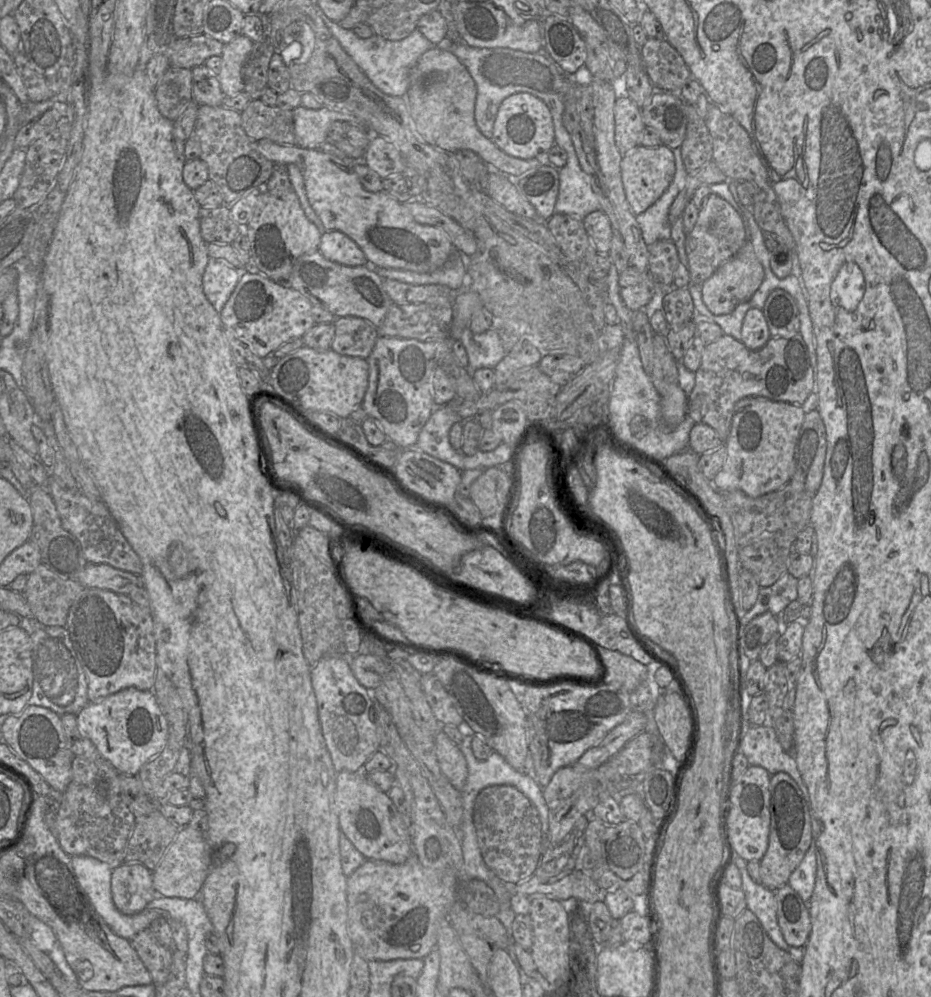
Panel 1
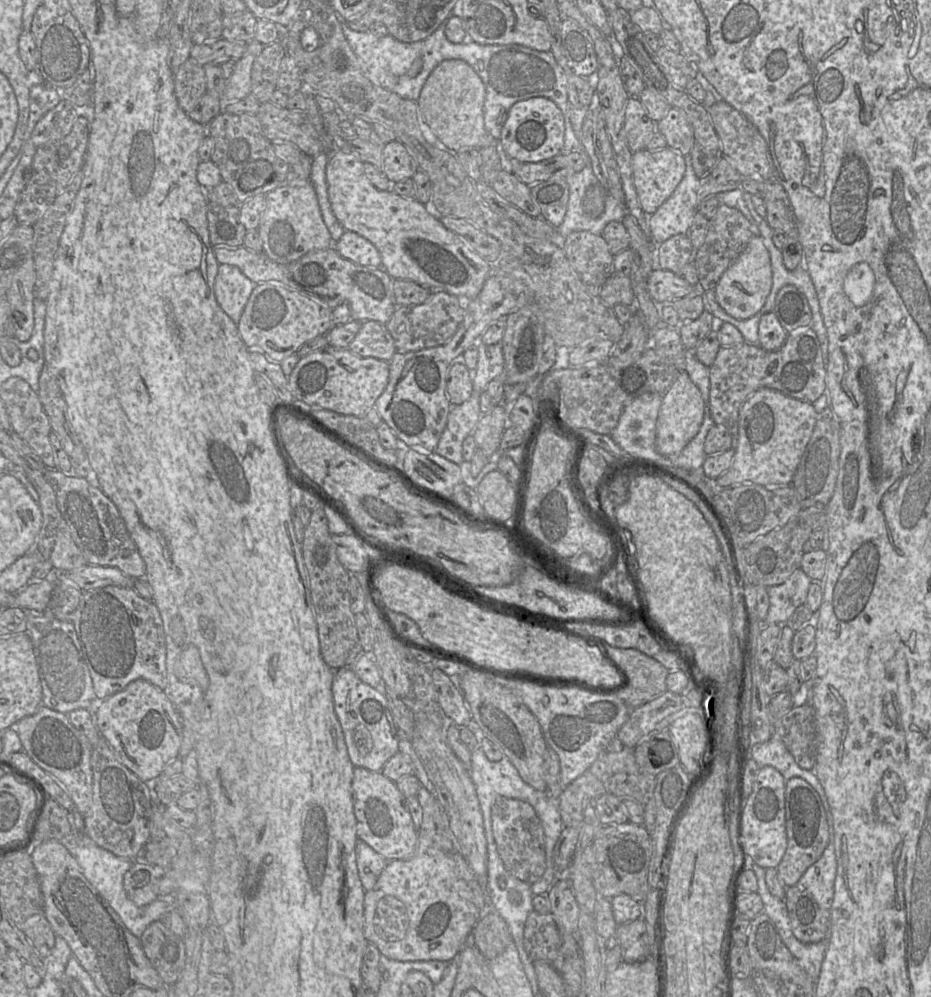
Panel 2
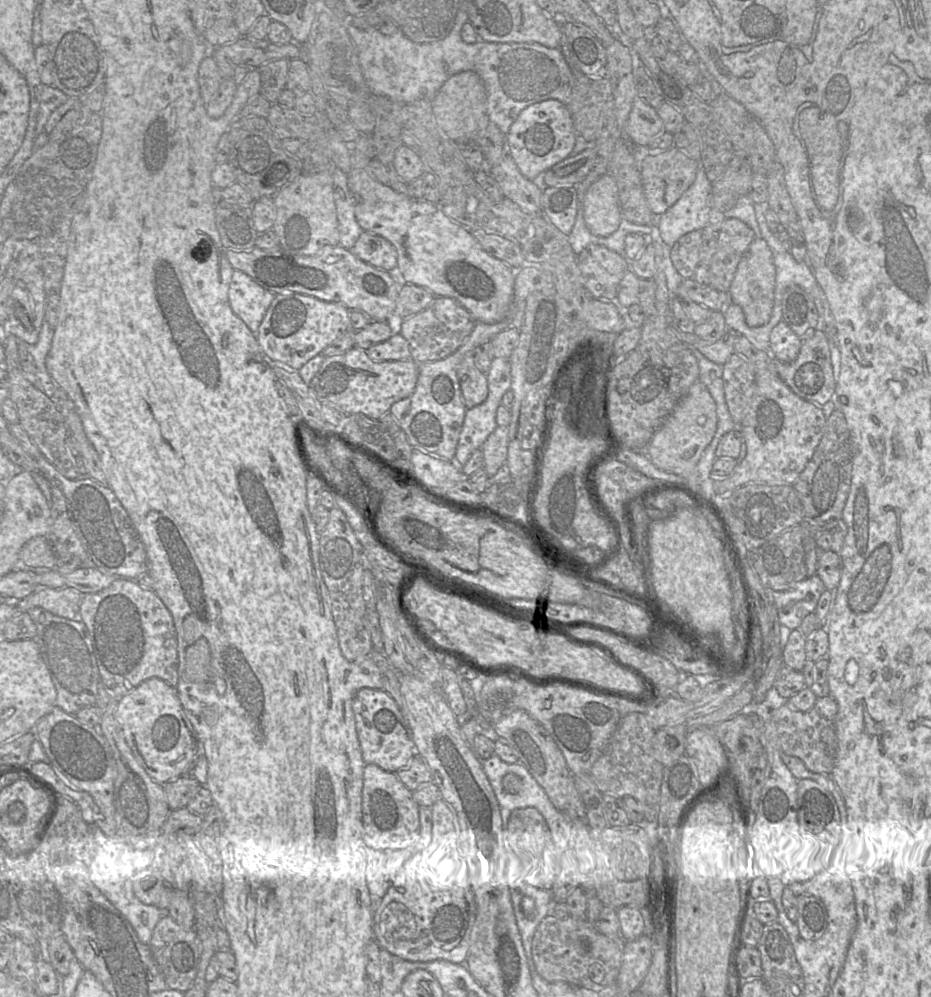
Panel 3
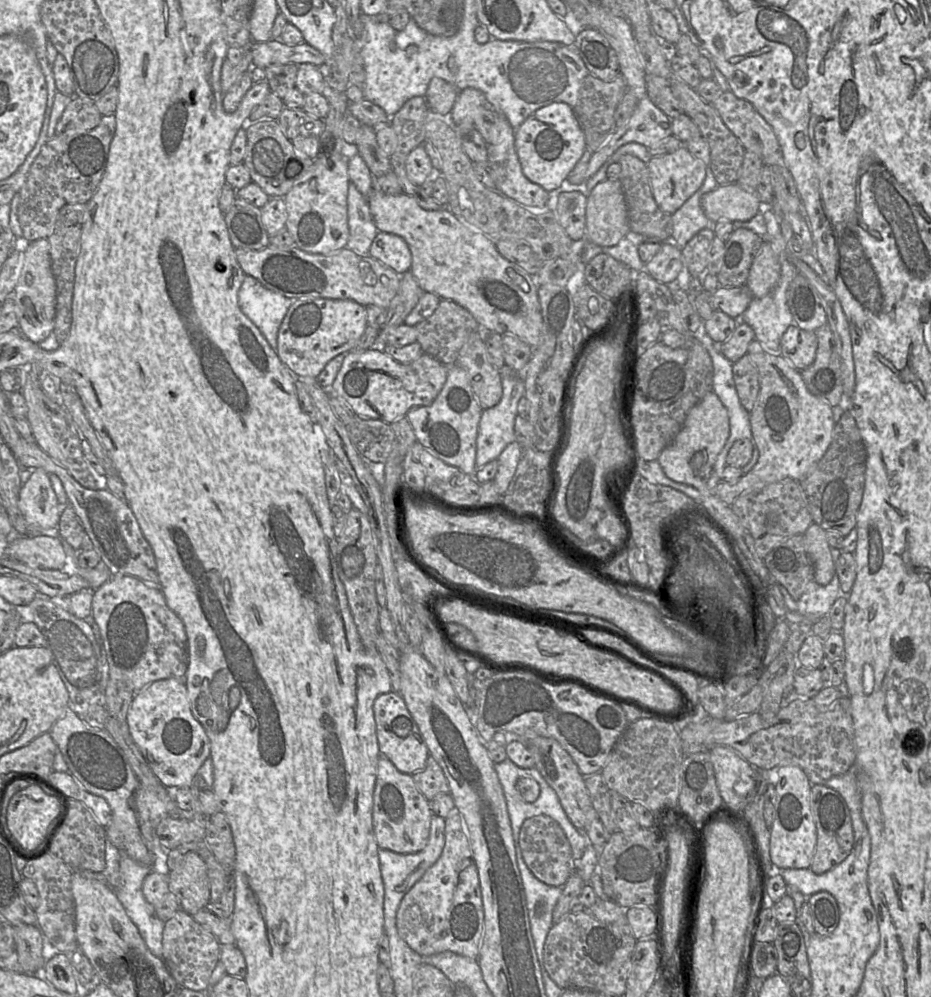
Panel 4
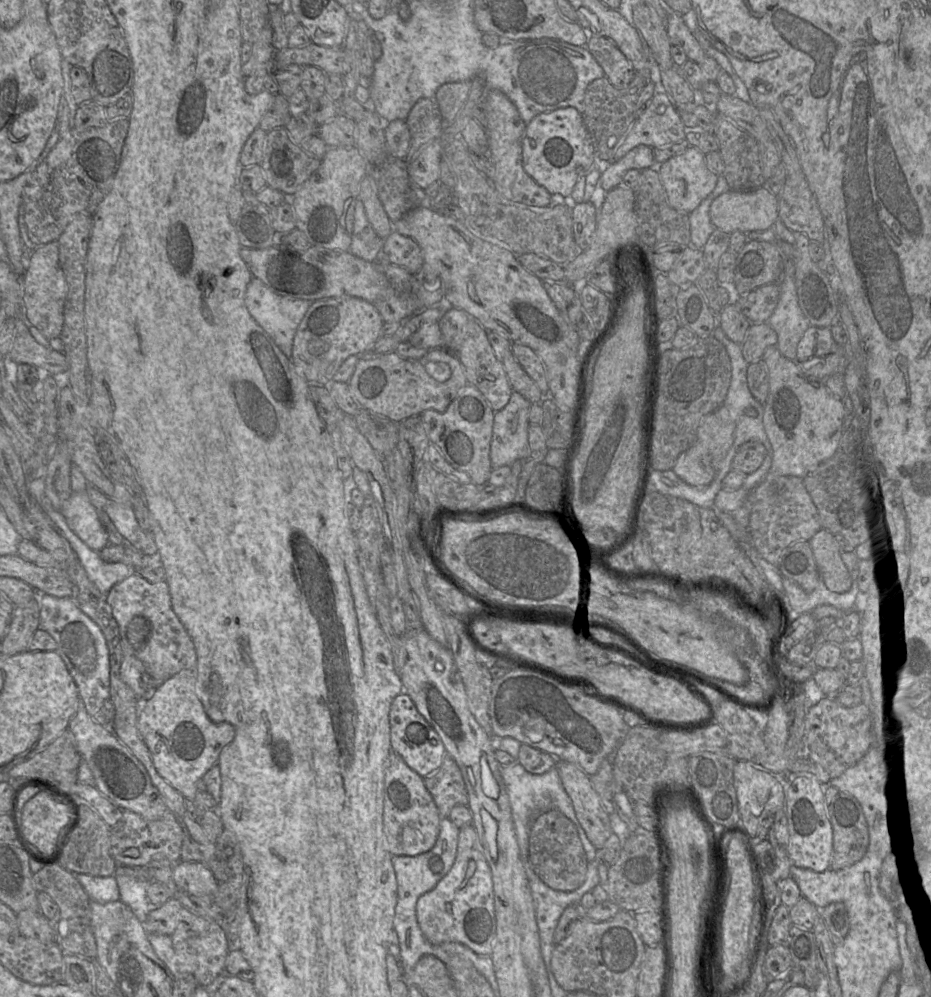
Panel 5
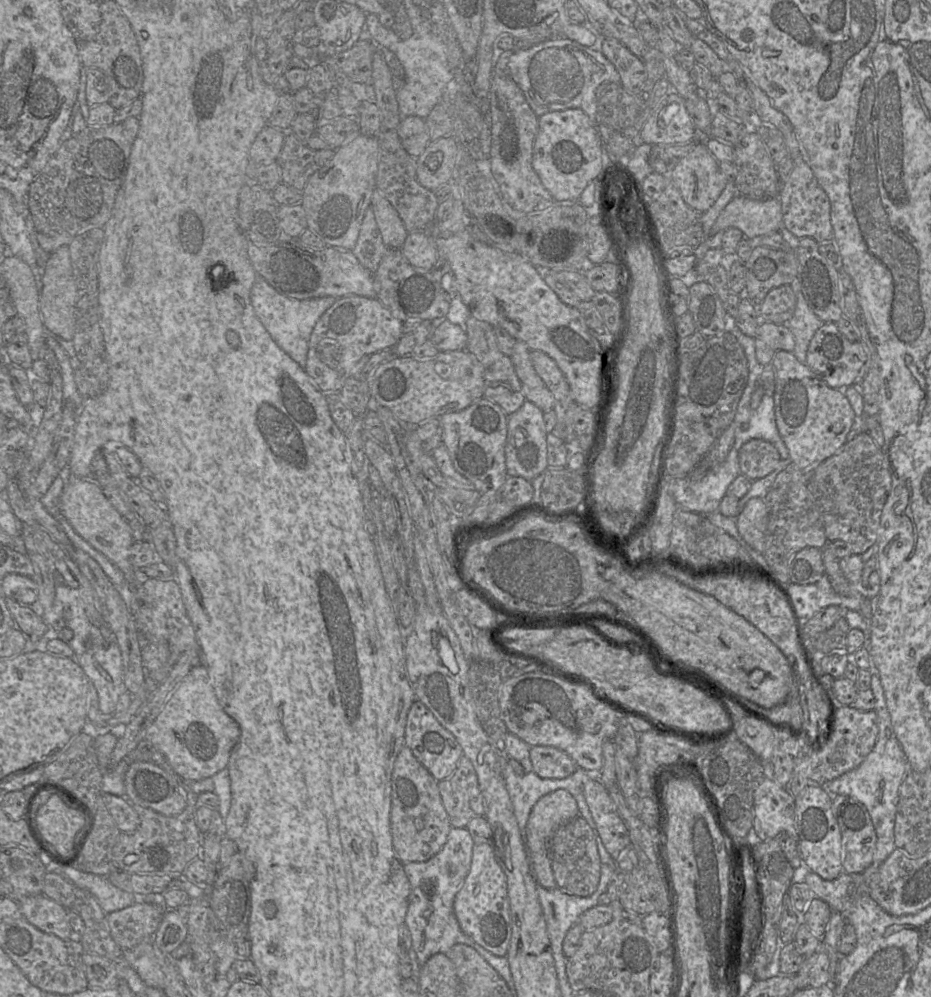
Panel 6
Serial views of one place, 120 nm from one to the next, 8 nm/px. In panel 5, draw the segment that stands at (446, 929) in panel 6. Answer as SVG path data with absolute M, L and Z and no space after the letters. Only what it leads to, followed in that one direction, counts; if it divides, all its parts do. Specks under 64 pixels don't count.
M441 818L439 835L434 847L431 850L419 854L417 856L392 856L392 864L394 867L398 885L398 899L395 908L393 930L396 932L399 939L400 960L405 981L408 979L408 977L412 973L412 970L415 968L416 964L422 957L426 955L433 955L432 952L446 952L445 949L442 949L443 945L451 943L446 942L437 945L429 942L425 938L417 921L416 903L419 897L424 893L432 890L437 885L437 883L450 871L451 867L453 866L457 853L459 831L460 828L456 826L453 822L451 822L448 818Z

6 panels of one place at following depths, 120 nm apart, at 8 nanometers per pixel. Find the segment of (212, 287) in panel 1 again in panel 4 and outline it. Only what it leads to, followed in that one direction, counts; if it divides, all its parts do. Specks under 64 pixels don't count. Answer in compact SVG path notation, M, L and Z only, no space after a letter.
M245 275L238 292L241 311L260 330L274 350L277 348L279 327L295 300L268 290L249 275Z

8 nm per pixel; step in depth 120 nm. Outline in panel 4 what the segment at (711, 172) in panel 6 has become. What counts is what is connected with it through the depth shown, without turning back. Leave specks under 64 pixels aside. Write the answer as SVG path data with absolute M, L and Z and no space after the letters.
M683 145L673 152L652 157L647 167L657 205L662 211L673 214L702 186L708 165L692 155Z

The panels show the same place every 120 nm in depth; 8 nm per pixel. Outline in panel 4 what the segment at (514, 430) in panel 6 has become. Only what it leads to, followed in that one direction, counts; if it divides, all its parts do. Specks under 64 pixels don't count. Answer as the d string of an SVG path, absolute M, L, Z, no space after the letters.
M502 375L502 397L499 403L484 409L478 426L476 441L476 466L481 468L497 460L505 447L515 441L514 423L518 403L525 394L520 377Z

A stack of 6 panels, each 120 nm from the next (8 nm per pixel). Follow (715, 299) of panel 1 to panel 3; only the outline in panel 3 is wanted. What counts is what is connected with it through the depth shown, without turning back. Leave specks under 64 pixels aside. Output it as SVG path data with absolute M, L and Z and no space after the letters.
M756 237L741 258L728 291L733 304L742 308L749 326L757 327L769 322L774 306L775 287L776 268L773 253L765 239Z

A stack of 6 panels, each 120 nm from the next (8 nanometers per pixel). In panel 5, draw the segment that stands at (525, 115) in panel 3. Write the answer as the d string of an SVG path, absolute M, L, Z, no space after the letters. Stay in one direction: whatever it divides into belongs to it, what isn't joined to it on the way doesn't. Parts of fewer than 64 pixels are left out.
M574 107L559 108L535 116L525 128L522 162L527 174L550 194L570 196L580 176L585 176L595 161L595 146L582 114Z

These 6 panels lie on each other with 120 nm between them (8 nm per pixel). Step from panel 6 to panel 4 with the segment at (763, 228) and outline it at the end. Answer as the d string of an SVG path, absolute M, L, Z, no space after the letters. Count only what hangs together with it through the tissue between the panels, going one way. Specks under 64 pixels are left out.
M738 183L718 185L704 194L701 206L711 223L720 220L748 221L764 208L753 190Z

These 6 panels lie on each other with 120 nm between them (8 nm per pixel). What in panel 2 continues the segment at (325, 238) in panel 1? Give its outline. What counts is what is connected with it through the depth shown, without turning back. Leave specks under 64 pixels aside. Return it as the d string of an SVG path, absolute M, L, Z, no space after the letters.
M345 231L333 244L333 247L340 256L355 264L370 268L382 268L382 259L377 248L367 239L352 231Z

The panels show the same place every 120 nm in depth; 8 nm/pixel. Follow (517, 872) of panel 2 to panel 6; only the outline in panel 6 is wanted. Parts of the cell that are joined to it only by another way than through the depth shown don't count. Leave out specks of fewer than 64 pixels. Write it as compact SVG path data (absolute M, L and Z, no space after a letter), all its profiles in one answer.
M580 815L560 826L548 841L548 853L556 884L569 894L590 896L597 889L601 865L597 832Z

